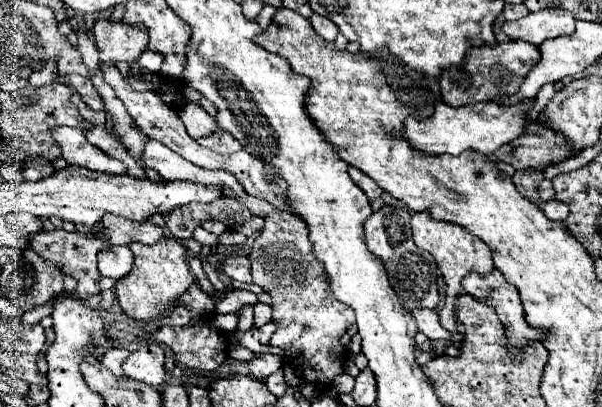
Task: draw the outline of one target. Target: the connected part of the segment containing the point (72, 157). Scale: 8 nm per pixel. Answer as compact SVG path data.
M55 127L53 137L63 149L63 159L67 159L69 165L79 165L95 171L105 171L105 173L115 173L123 175L127 173L127 165L115 157L107 157L101 149L91 145L81 129L73 127Z

